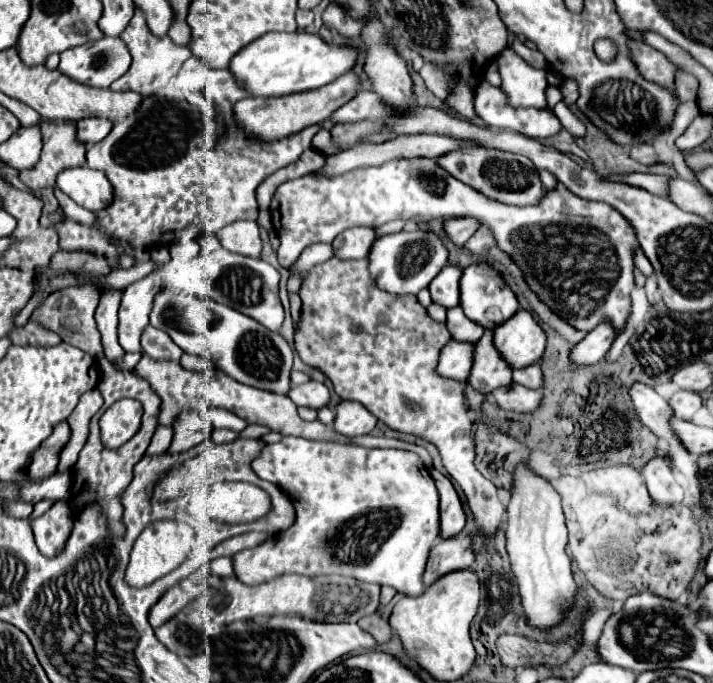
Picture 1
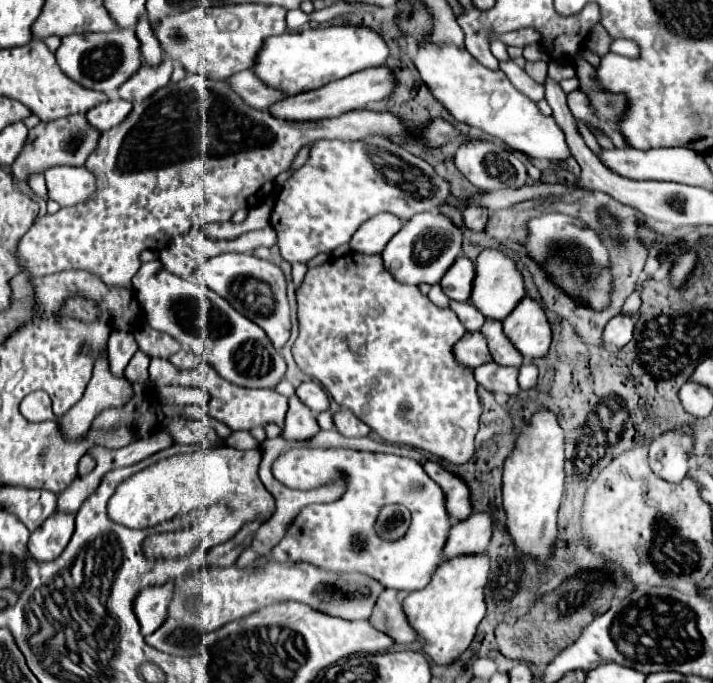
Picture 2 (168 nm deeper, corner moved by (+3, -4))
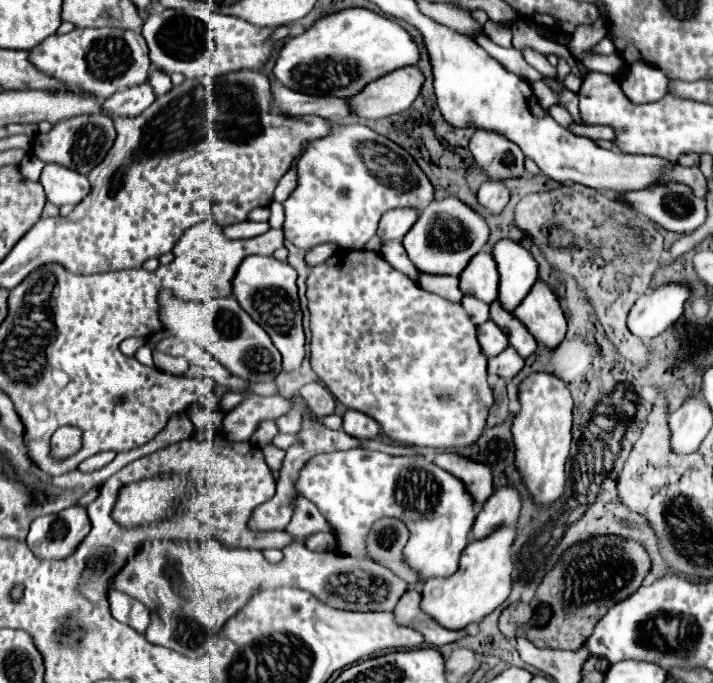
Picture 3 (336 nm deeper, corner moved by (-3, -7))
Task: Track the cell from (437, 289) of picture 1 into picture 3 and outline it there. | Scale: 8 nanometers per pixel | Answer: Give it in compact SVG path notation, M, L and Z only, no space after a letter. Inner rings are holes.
M480 251L468 267L460 273L460 289L464 295L472 295L482 299L484 303L492 303L498 297L498 269L492 253Z

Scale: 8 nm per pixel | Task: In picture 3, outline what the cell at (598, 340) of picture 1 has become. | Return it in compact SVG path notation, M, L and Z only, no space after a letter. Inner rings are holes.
M666 283L652 293L642 295L630 315L628 329L640 339L652 339L672 327L684 315L684 303L690 299L690 287L684 283Z

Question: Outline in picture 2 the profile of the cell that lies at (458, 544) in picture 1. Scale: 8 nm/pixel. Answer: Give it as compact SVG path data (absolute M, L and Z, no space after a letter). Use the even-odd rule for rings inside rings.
M484 512L472 514L468 520L458 522L450 528L446 546L442 550L442 560L484 552L490 542L490 534L492 534L490 514L484 514Z

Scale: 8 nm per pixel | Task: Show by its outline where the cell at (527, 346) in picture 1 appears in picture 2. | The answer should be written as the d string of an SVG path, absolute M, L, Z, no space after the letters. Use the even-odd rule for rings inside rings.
M532 298L520 300L520 304L502 322L502 330L526 360L546 356L552 332L544 310Z

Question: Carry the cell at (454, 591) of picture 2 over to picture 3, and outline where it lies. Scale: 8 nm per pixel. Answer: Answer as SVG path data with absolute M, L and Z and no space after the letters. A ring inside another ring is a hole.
M498 527L484 539L474 539L462 553L460 567L448 579L428 579L422 589L422 609L446 629L464 629L470 623L480 623L496 607L500 607L512 591L512 543L516 527Z

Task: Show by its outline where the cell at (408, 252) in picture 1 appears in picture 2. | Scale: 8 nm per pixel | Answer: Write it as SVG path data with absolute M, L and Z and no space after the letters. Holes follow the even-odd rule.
M416 214L412 220L408 220L398 234L390 238L386 248L382 250L384 268L392 272L394 280L400 284L436 284L446 274L446 270L454 264L454 260L460 256L462 246L462 232L442 214Z

